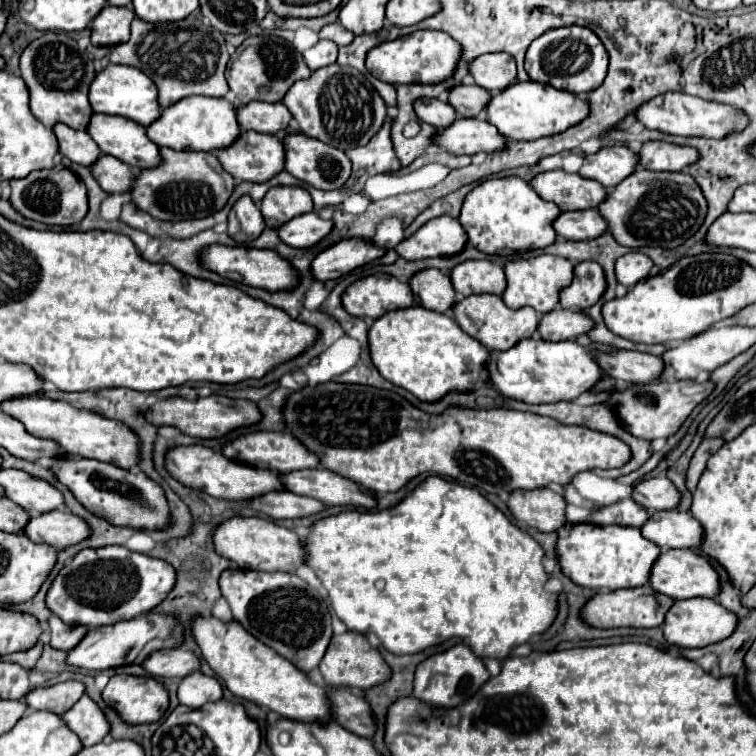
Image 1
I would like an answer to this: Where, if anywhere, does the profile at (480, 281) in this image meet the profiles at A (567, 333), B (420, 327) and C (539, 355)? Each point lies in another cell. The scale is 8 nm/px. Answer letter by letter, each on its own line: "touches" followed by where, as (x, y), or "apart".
A: apart
B: apart
C: apart

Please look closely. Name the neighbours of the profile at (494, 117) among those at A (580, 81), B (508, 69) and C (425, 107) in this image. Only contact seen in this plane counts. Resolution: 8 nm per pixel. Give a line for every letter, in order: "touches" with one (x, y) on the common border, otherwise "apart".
A: touches (556, 88)
B: touches (504, 88)
C: apart

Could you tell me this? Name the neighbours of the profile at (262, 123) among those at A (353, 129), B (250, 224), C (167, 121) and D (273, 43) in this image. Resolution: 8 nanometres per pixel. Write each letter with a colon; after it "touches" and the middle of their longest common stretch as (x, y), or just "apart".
A: touches (286, 108)
B: apart
C: touches (236, 119)
D: touches (260, 101)

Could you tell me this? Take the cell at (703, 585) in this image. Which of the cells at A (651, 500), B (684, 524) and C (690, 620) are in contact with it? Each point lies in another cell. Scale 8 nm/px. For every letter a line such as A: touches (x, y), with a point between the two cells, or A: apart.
A: apart
B: touches (680, 547)
C: touches (695, 597)

